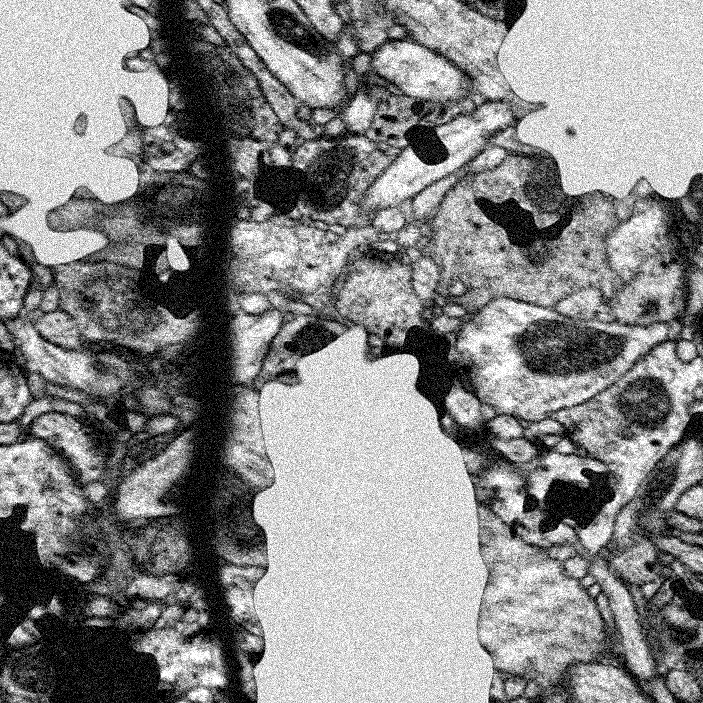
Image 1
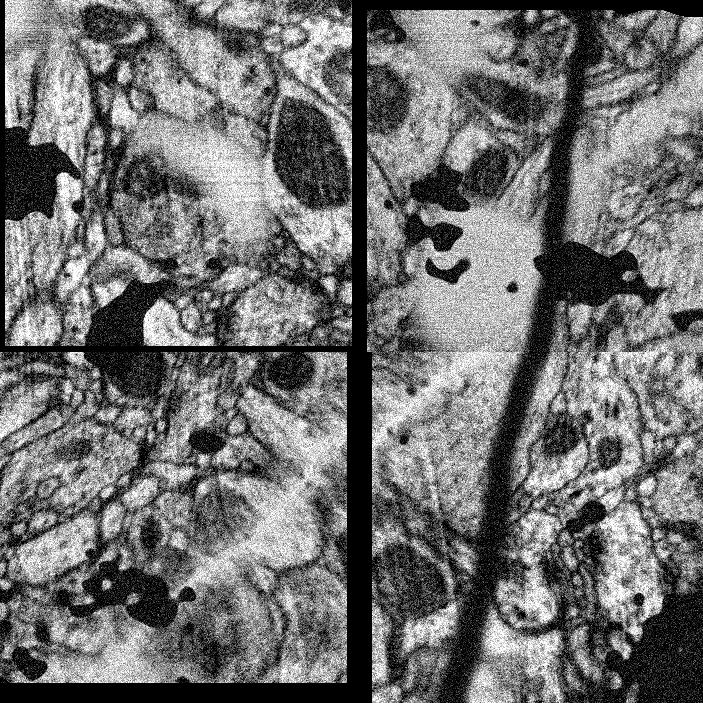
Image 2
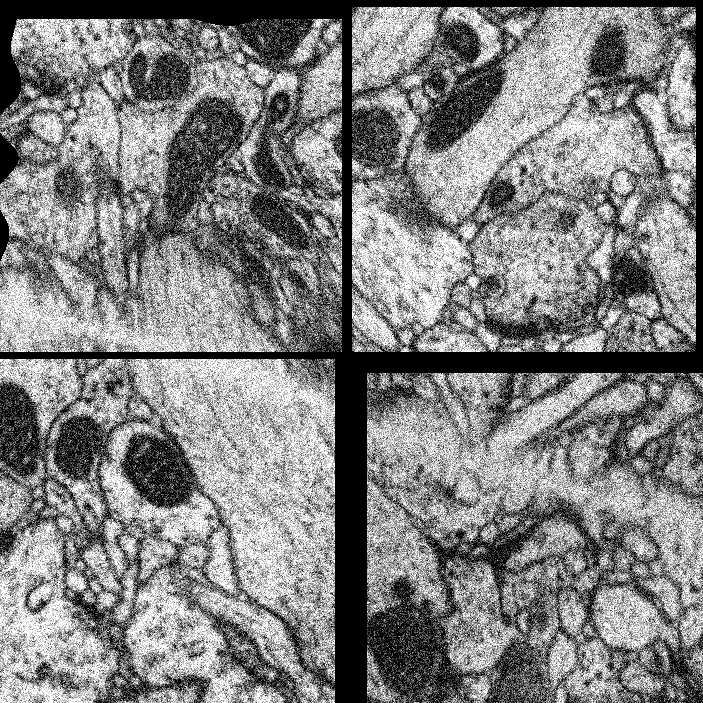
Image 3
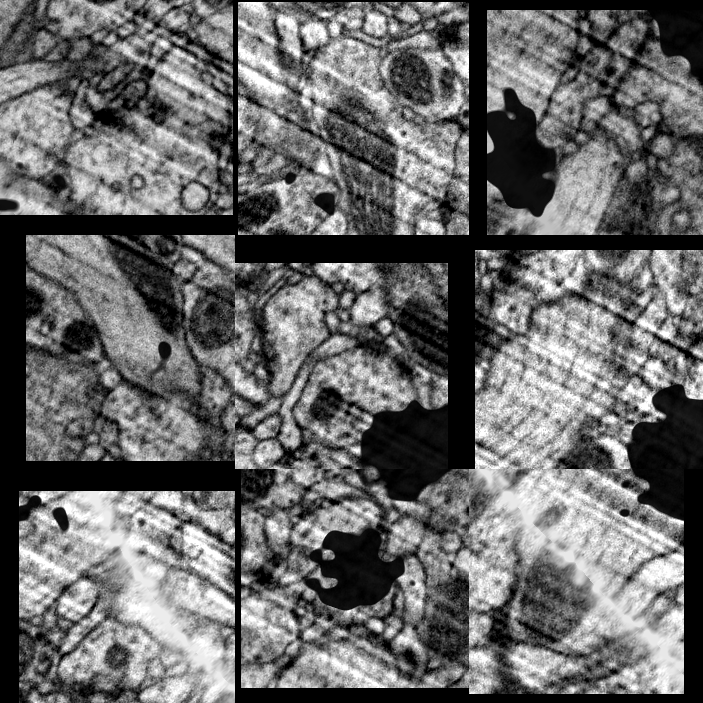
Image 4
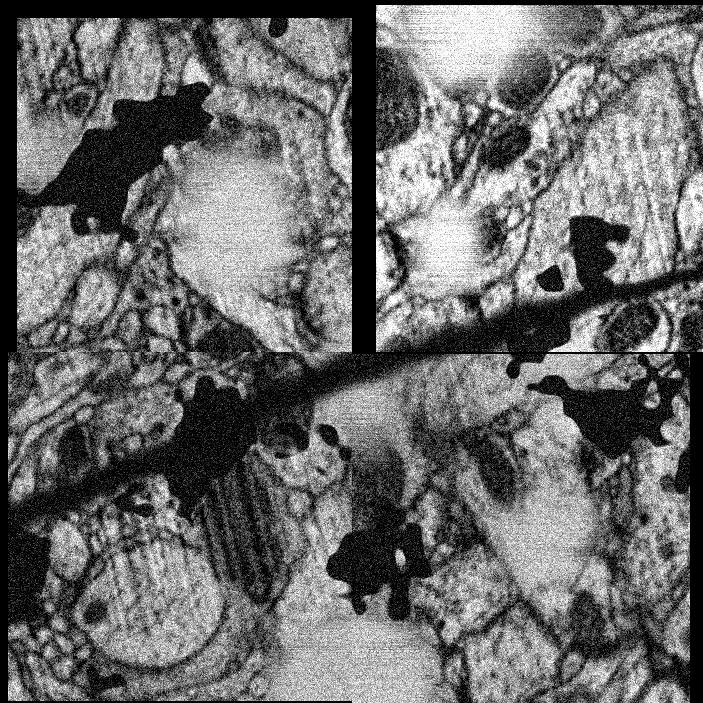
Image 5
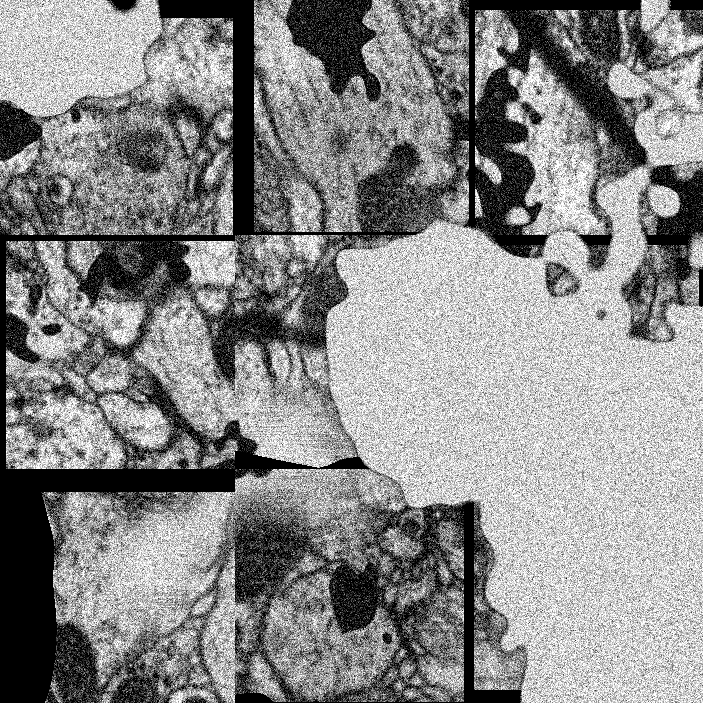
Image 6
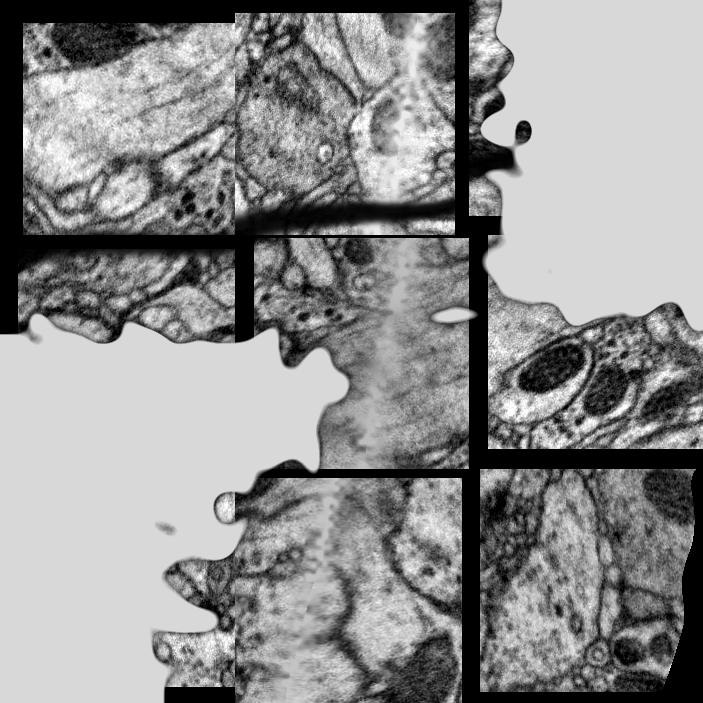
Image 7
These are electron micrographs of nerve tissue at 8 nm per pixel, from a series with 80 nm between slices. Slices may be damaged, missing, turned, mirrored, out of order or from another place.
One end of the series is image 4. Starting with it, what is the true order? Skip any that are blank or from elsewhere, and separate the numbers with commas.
4, 3, 6, 7, 5, 2, 1

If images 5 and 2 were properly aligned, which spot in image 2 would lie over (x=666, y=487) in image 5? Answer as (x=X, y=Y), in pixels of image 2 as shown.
(x=624, y=585)

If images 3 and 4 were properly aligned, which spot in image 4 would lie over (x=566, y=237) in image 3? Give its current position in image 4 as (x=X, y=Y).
(x=700, y=168)

